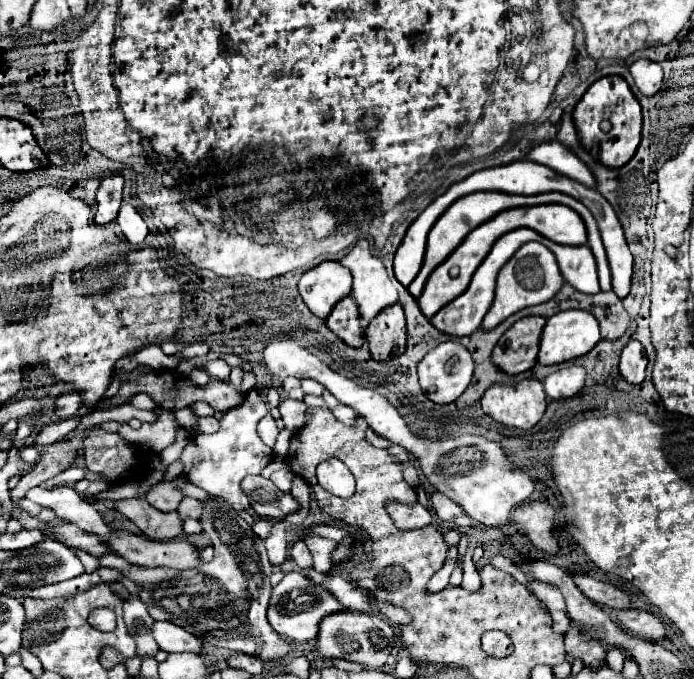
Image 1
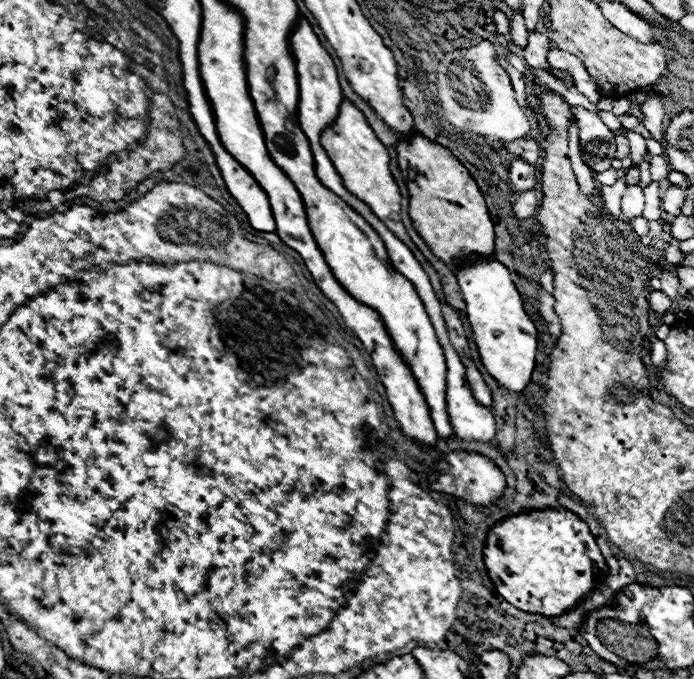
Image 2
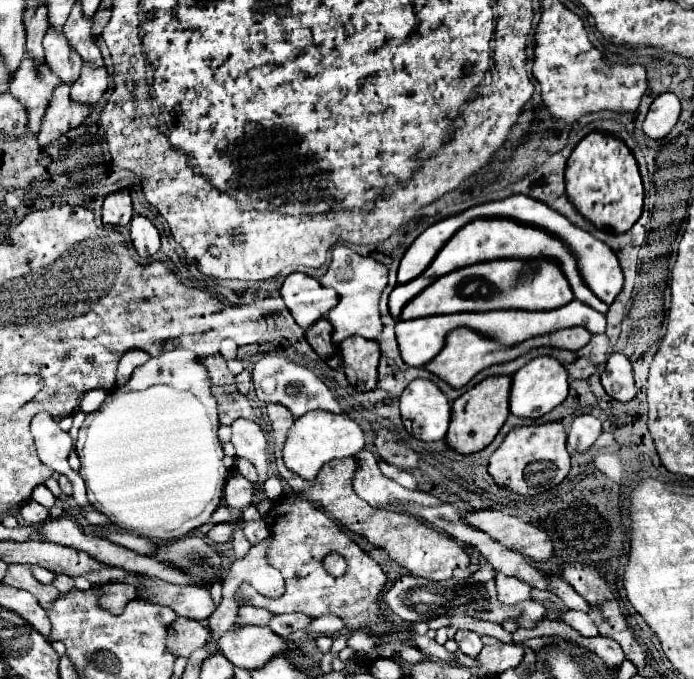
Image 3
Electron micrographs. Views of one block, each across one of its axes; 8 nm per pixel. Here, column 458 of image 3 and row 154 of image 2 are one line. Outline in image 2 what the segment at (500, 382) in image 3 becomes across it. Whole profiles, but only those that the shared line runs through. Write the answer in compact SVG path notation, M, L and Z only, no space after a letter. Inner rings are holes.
M414 132L410 140L398 138L396 142L398 152L398 166L402 176L406 178L406 188L410 194L410 218L416 228L416 232L422 236L422 240L428 244L428 248L446 264L460 266L470 256L494 256L494 224L490 220L484 196L468 170L448 152L444 146L428 140L420 132Z

